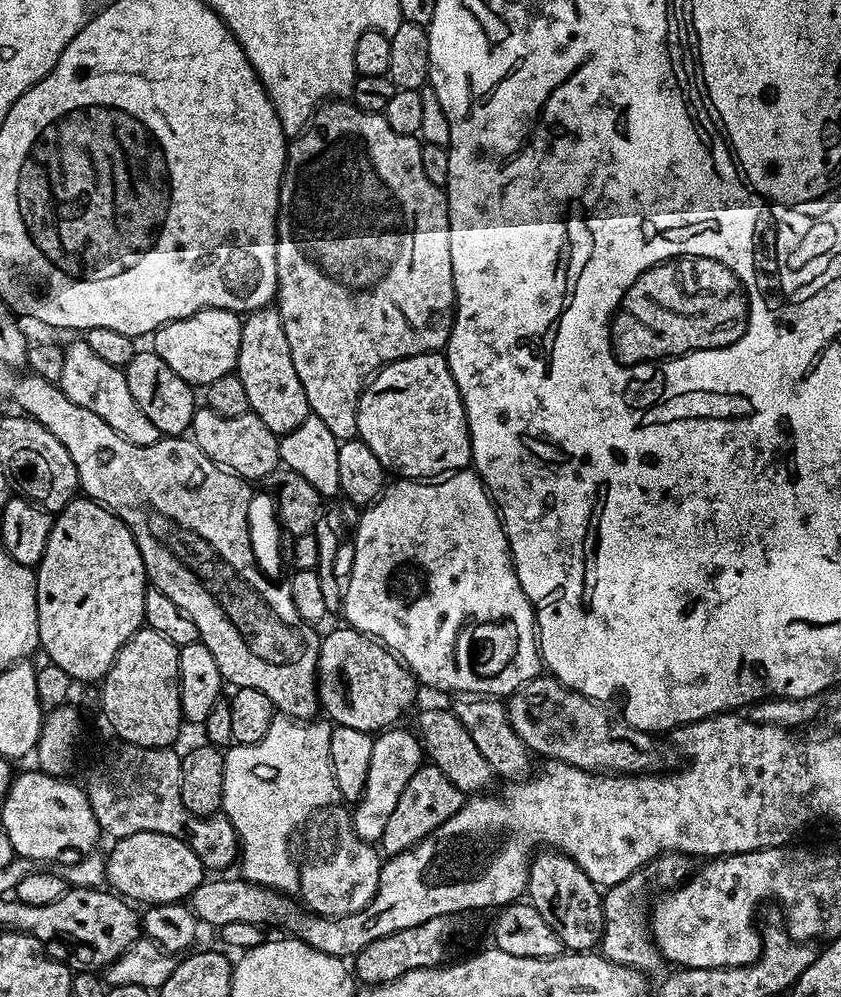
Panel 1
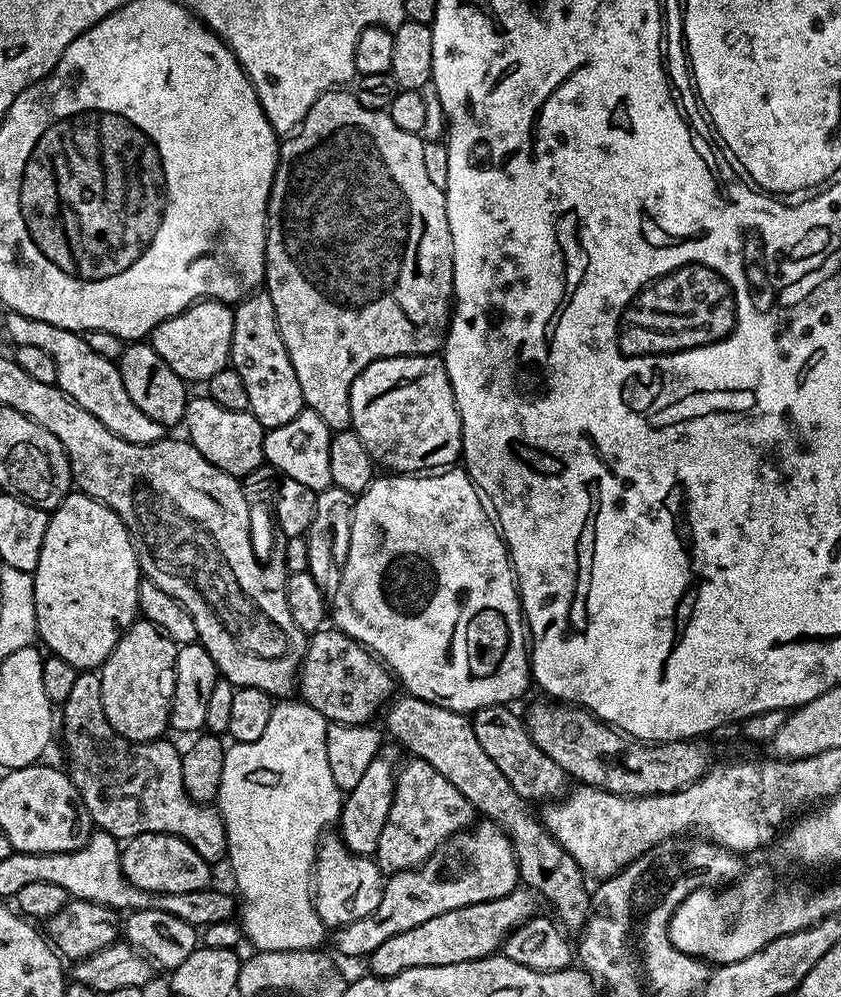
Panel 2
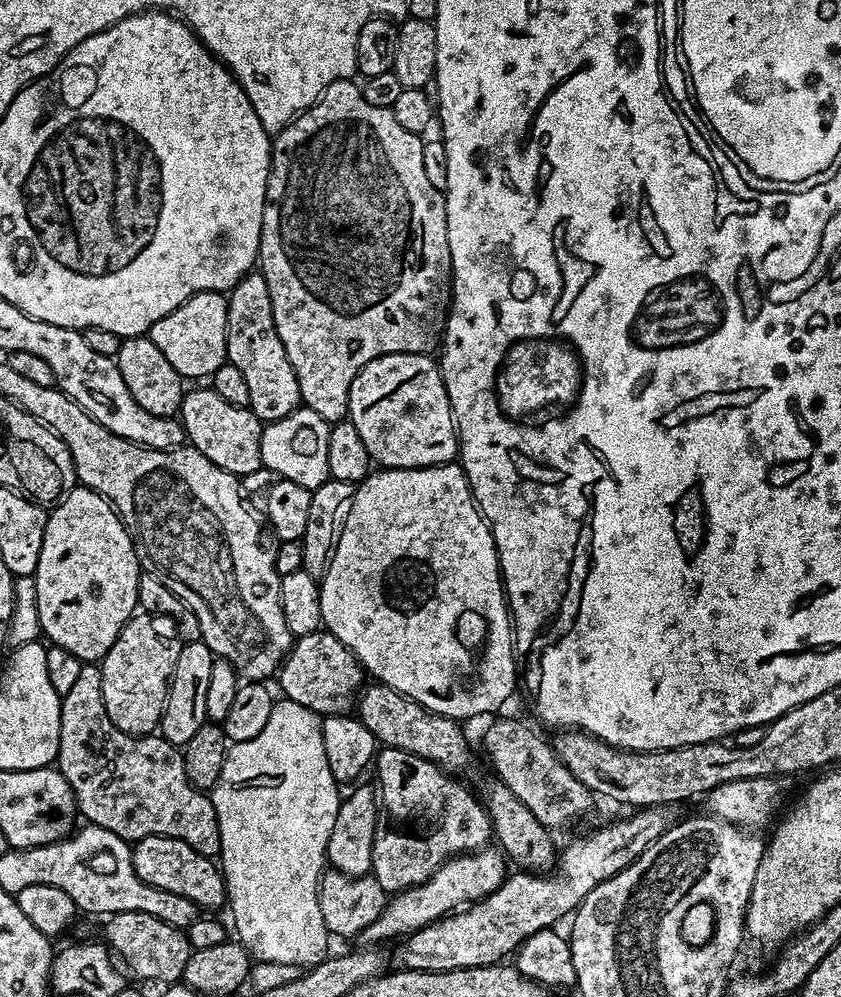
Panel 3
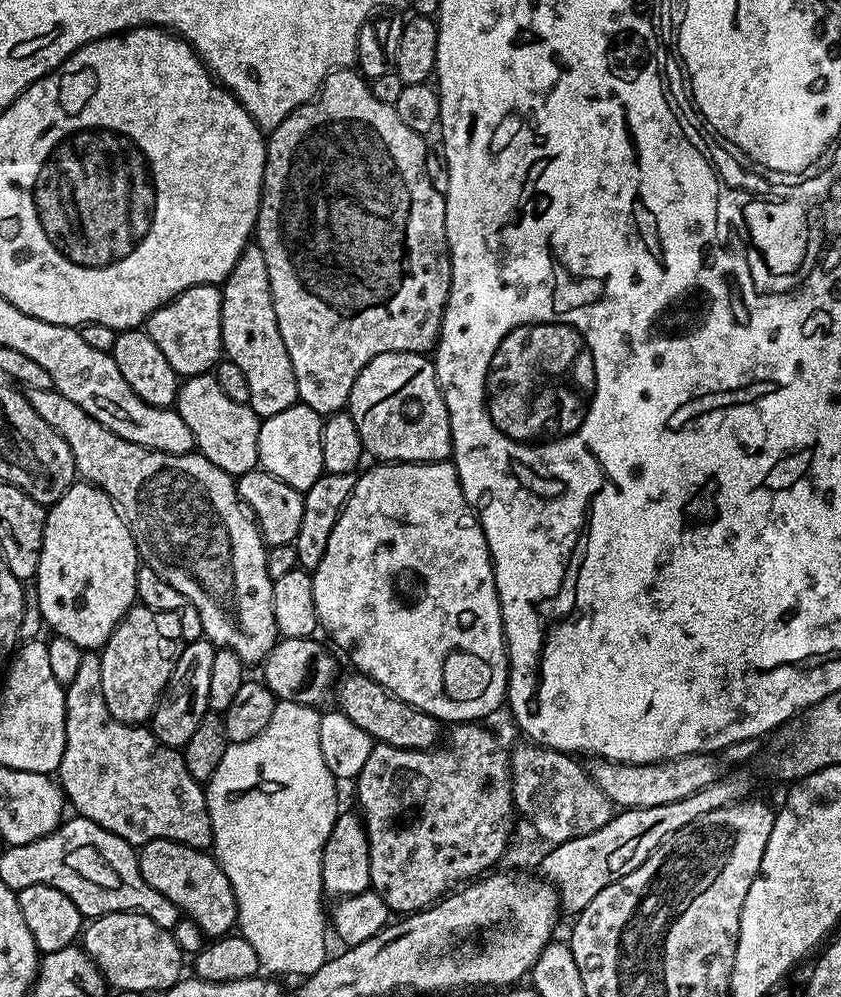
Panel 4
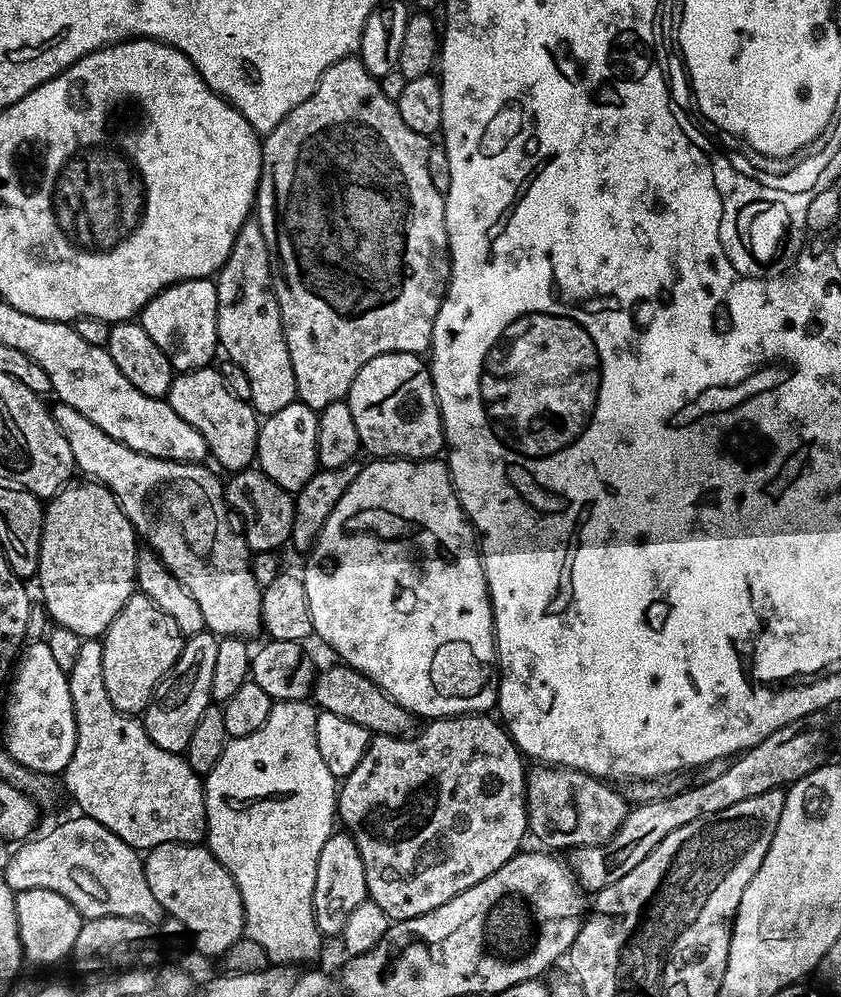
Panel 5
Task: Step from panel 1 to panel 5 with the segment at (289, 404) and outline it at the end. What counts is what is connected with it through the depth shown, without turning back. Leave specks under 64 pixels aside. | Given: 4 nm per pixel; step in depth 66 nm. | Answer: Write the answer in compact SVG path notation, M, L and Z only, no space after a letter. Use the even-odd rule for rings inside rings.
M254 218L248 219L238 230L234 238L234 246L215 277L218 290L218 338L219 347L227 359L233 360L242 370L246 370L246 378L250 378L250 403L261 417L267 418L284 406L297 399L294 366L290 362L290 350L286 346L286 338L282 330L280 307L276 301L276 290L272 286L272 259L266 246L266 234L262 234L262 226Z

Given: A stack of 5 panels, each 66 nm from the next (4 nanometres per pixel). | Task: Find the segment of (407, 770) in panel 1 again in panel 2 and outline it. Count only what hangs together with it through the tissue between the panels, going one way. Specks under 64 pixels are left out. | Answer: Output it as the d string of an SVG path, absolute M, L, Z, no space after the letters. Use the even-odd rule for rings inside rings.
M385 743L374 758L374 762L370 762L370 767L364 771L358 786L354 786L354 790L350 790L343 797L338 836L354 854L375 857L378 838L382 838L382 826L386 826L386 818L390 814L396 789L396 773L401 763L400 756L402 757L401 749L395 743Z

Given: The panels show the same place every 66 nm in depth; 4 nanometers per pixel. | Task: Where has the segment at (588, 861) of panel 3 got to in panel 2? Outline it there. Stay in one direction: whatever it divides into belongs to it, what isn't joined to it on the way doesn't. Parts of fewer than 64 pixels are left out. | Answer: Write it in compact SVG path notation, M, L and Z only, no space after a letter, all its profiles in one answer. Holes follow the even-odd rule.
M517 886L502 898L467 904L458 910L446 910L446 914L438 914L422 922L422 926L414 926L410 930L402 930L402 934L386 938L386 942L367 957L366 964L372 967L369 968L371 975L393 976L414 966L450 966L450 962L486 958L503 945L504 939L519 924L532 919L537 911L535 899L537 897L527 887Z

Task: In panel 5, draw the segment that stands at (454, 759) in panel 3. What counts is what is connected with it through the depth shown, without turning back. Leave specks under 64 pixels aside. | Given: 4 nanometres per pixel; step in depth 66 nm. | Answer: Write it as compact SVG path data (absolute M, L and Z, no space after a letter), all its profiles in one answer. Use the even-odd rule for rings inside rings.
M335 662L329 668L315 673L312 681L311 699L321 712L338 714L338 718L350 718L358 722L370 734L378 736L403 736L413 731L414 717L394 698L390 698L366 674L354 670L343 662Z

